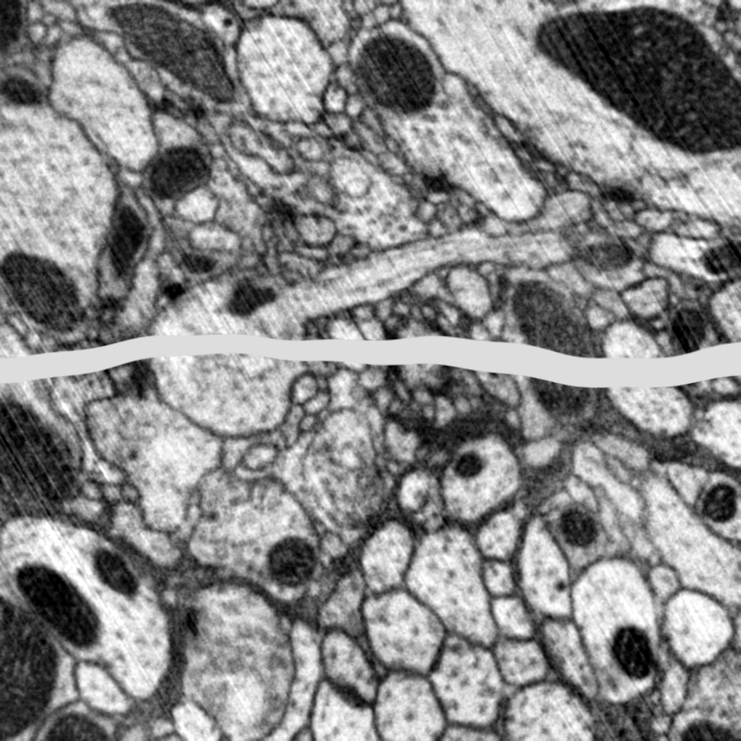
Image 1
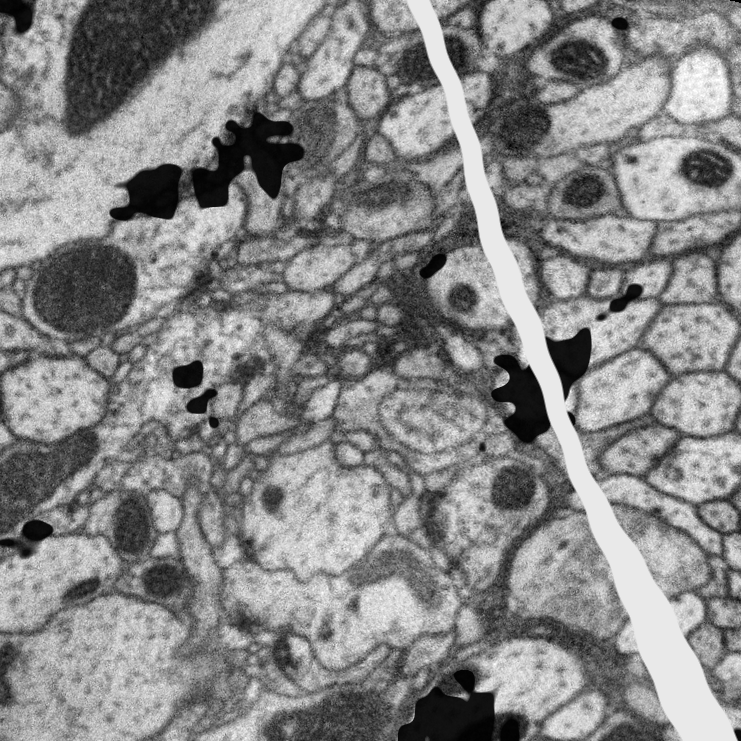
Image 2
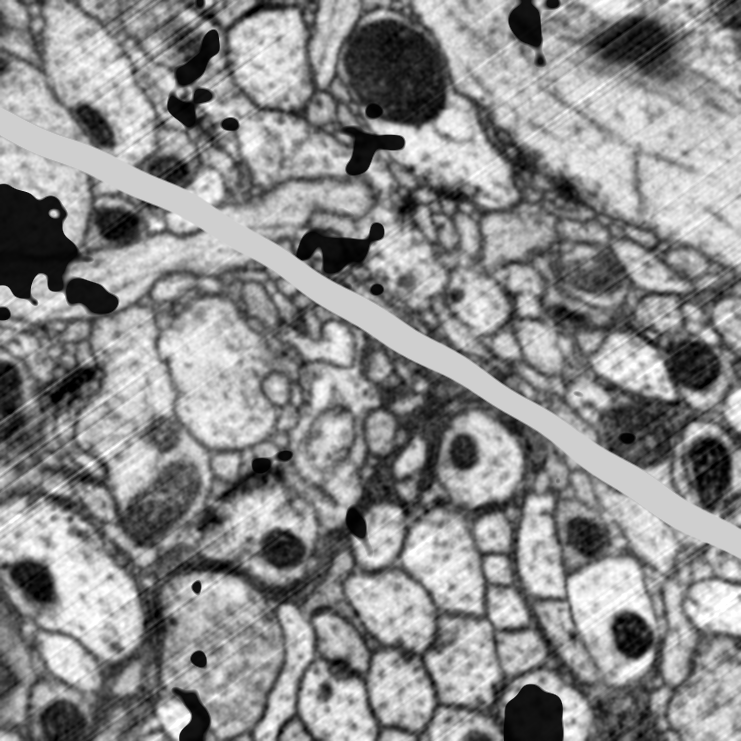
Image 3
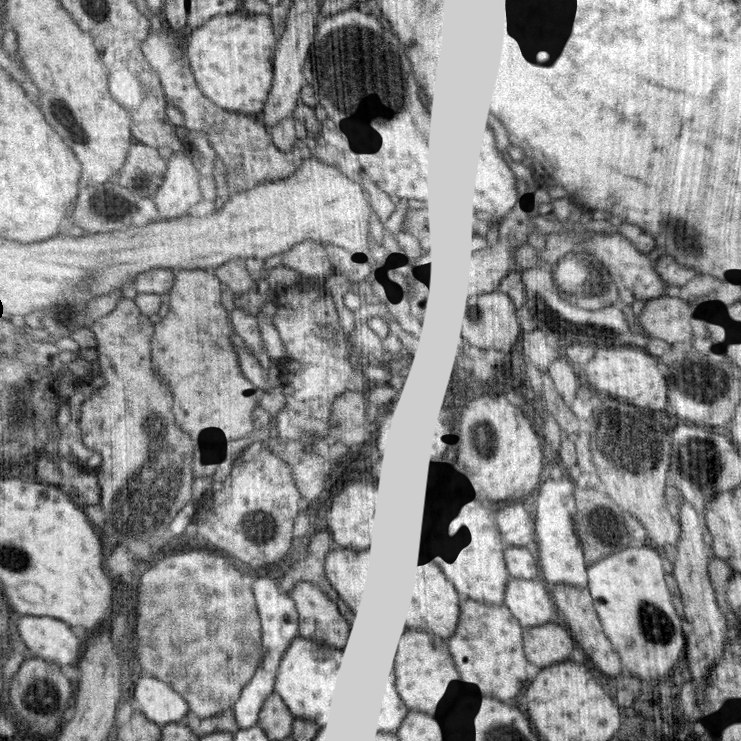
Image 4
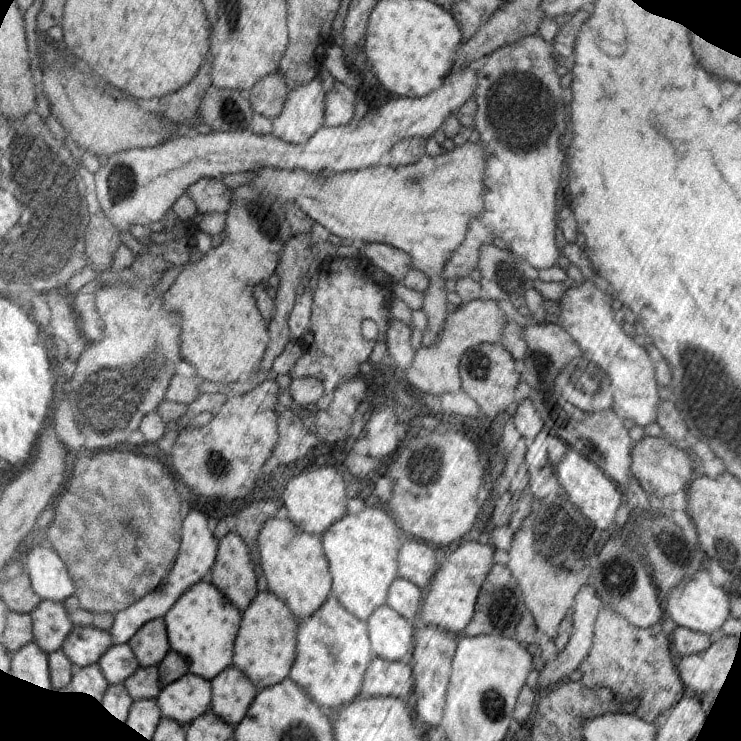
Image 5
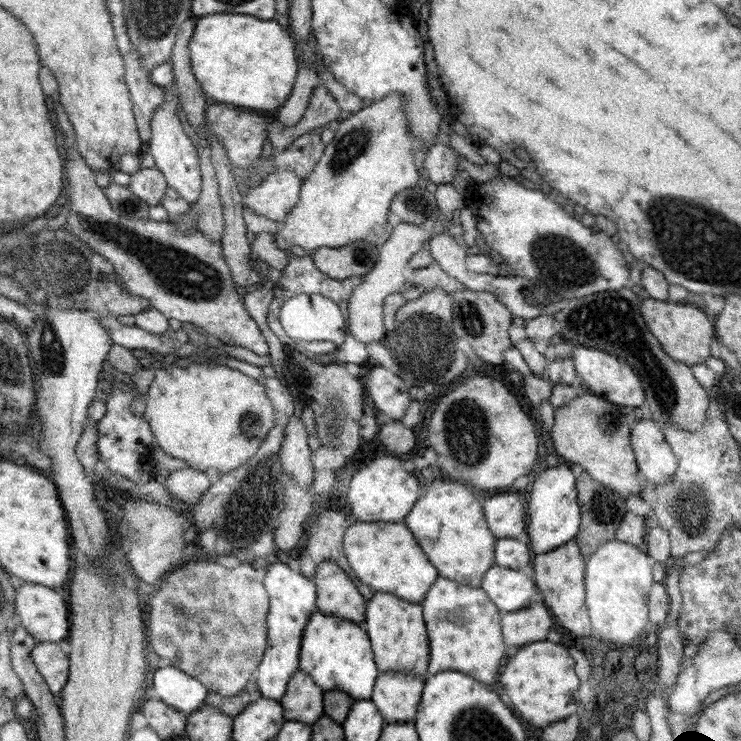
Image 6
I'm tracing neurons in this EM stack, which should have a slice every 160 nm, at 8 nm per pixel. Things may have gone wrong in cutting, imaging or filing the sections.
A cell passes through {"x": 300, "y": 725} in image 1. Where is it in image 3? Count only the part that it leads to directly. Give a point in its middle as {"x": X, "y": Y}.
{"x": 302, "y": 639}

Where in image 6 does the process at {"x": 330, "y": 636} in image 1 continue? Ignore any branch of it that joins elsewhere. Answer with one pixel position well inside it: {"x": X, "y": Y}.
{"x": 338, "y": 596}

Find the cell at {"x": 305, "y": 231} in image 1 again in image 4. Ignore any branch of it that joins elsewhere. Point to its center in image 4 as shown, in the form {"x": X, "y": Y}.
{"x": 311, "y": 259}

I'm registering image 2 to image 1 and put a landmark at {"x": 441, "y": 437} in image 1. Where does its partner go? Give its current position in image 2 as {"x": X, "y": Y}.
{"x": 430, "y": 318}

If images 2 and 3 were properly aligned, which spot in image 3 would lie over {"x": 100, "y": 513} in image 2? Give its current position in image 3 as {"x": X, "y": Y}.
{"x": 180, "y": 133}

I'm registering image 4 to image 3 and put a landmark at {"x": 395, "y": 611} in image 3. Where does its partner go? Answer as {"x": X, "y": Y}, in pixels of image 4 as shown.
{"x": 422, "y": 605}

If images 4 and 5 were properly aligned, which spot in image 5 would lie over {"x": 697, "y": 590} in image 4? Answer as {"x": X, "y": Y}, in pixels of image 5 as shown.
{"x": 546, "y": 706}

